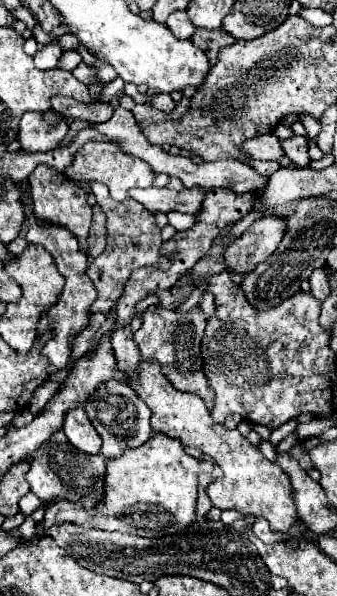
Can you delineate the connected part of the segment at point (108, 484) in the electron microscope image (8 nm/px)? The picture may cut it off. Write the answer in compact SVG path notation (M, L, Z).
M153 434L147 444L139 448L127 448L119 458L107 460L105 472L105 500L97 510L81 510L71 502L49 504L43 522L37 522L37 538L53 524L75 522L83 528L119 530L143 538L159 538L163 534L179 532L191 526L197 518L197 482L201 474L201 462L185 454L183 444L167 434Z

